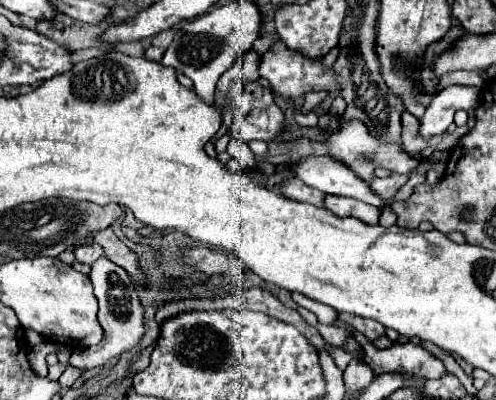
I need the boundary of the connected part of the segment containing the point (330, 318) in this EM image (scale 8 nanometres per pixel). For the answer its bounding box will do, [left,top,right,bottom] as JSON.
[293,293,337,325]

